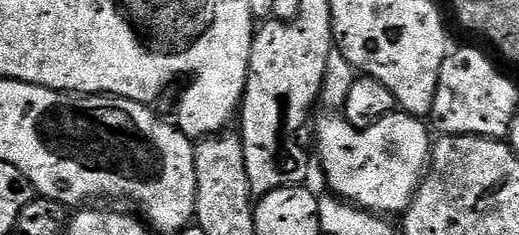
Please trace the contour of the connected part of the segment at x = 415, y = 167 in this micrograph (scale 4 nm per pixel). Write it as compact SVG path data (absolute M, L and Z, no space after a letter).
M395 112L372 124L372 128L357 130L337 113L323 115L314 130L314 138L318 141L317 161L318 158L322 161L326 182L331 186L327 187L337 197L376 214L398 216L405 212L430 161L432 137L427 123L413 114Z

